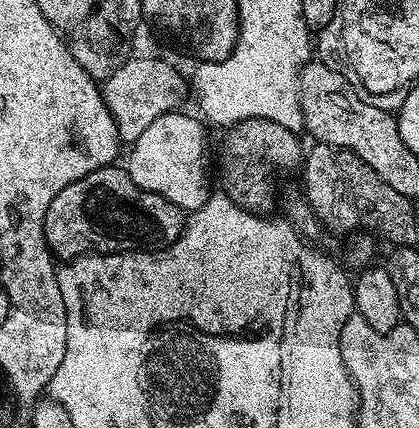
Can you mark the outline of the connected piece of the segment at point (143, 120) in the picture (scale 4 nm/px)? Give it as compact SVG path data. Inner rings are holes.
M144 54L116 67L110 77L104 79L102 85L103 98L110 114L117 124L120 141L133 143L141 136L157 116L178 111L179 106L189 98L189 82L183 79L183 74L172 63L155 62L150 54Z

